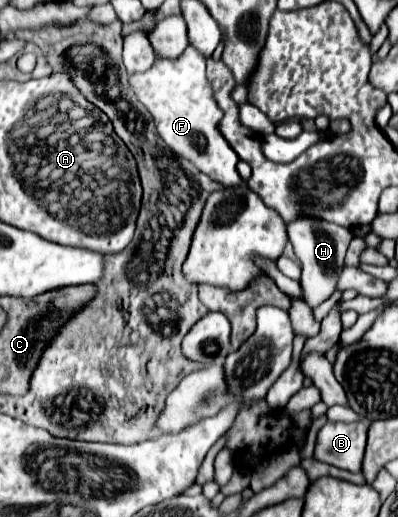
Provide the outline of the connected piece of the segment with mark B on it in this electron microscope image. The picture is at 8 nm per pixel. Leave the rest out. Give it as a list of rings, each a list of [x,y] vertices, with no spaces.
[[[326,421],[316,435],[314,459],[358,473],[362,467],[368,425],[362,421]]]

